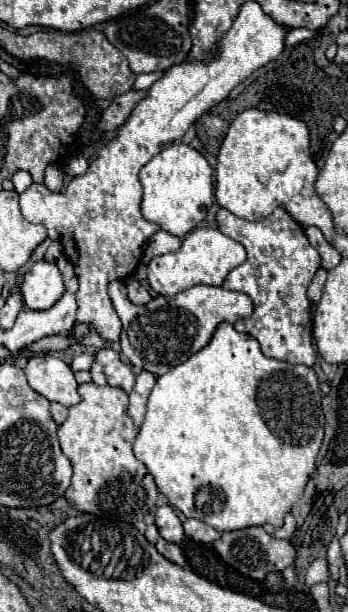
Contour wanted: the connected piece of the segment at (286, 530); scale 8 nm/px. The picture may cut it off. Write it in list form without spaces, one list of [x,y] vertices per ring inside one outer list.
[[[287,513],[285,515],[285,523],[281,527],[275,527],[273,537],[277,537],[277,539],[291,539],[293,531],[295,531],[295,519],[293,519],[291,513]]]

